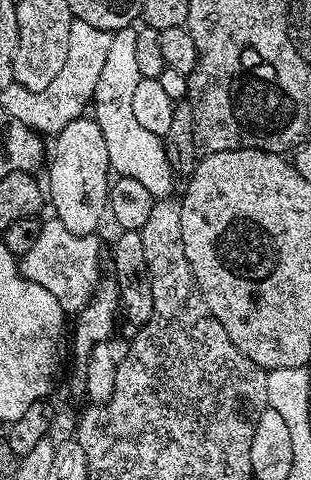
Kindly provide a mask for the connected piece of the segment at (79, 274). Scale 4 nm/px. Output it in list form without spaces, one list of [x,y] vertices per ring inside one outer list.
[[[55,219],[45,220],[41,224],[38,239],[31,251],[26,251],[24,257],[19,258],[20,273],[30,283],[38,283],[38,287],[46,287],[50,295],[58,299],[65,314],[75,315],[86,307],[86,303],[94,295],[94,291],[100,286],[102,272],[100,273],[100,241],[96,233],[90,235],[74,235],[74,231],[66,231],[62,223]]]

